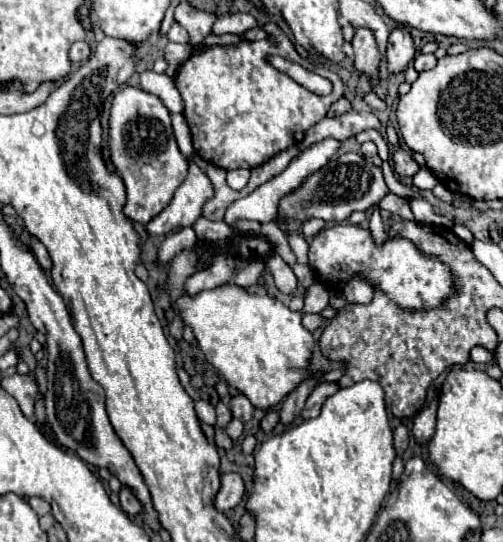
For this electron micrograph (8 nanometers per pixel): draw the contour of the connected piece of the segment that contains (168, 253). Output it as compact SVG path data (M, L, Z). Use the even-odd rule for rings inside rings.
M182 228L171 235L168 235L162 241L162 249L158 251L158 263L160 265L168 265L168 261L178 255L180 251L184 251L186 247L192 247L196 241L196 235L192 235L192 231L188 228Z

